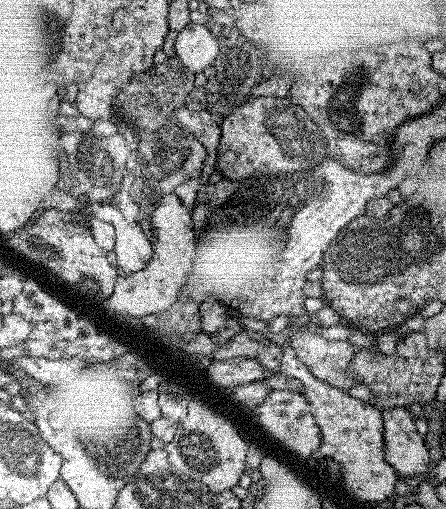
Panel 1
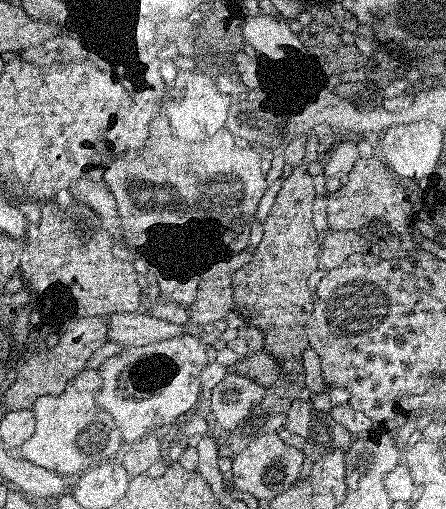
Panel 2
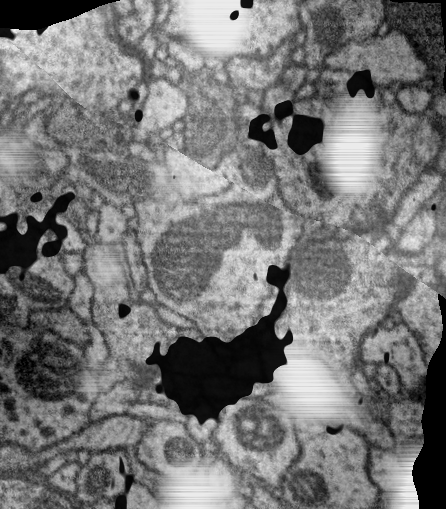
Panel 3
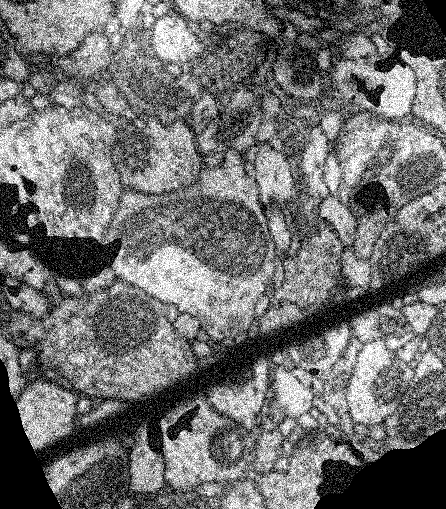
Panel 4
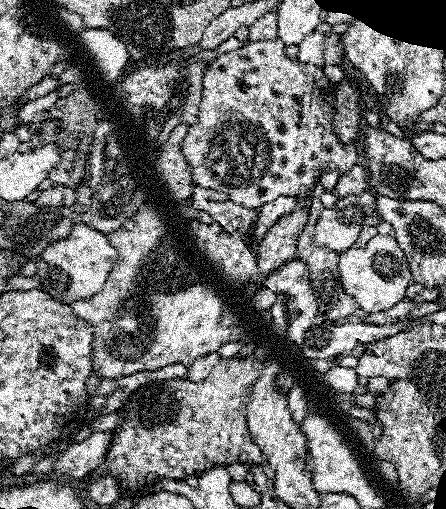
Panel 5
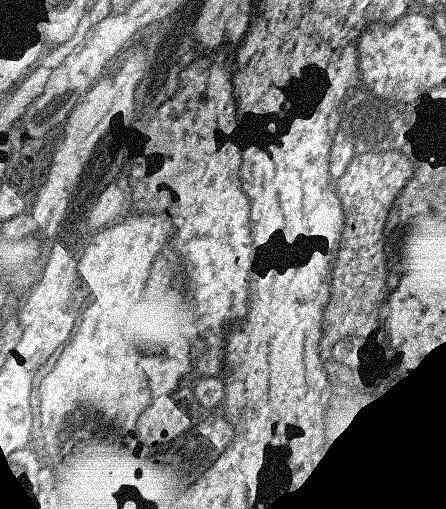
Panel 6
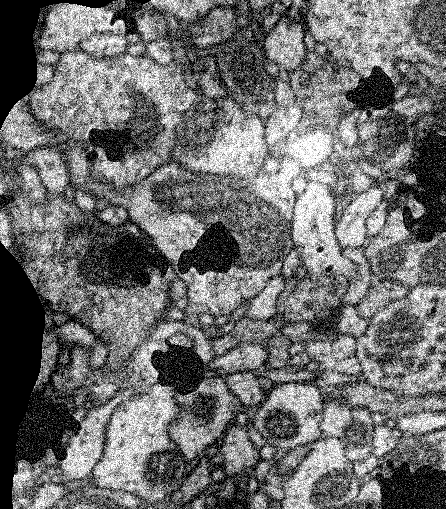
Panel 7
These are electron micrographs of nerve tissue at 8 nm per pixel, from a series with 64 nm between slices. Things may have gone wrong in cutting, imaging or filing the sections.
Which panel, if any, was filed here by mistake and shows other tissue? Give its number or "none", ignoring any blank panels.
6

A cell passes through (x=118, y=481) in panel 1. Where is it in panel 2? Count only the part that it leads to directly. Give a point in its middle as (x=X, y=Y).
(x=369, y=506)

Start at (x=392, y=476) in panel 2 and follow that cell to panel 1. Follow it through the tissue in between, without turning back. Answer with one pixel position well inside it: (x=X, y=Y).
(x=59, y=497)

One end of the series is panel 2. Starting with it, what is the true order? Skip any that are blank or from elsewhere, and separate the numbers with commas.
2, 5, 3, 4, 7, 1

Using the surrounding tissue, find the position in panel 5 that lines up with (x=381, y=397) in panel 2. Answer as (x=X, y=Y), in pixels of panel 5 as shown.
(x=340, y=146)

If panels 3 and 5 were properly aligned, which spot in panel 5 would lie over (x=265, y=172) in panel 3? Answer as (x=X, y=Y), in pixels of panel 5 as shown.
(x=54, y=293)

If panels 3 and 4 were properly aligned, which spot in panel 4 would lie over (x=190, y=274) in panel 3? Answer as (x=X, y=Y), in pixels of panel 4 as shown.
(x=234, y=253)

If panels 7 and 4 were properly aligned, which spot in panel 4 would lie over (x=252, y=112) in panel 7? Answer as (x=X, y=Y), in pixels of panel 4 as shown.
(x=170, y=117)

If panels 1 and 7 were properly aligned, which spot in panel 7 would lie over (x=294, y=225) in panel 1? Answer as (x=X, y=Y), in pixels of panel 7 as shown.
(x=196, y=229)

